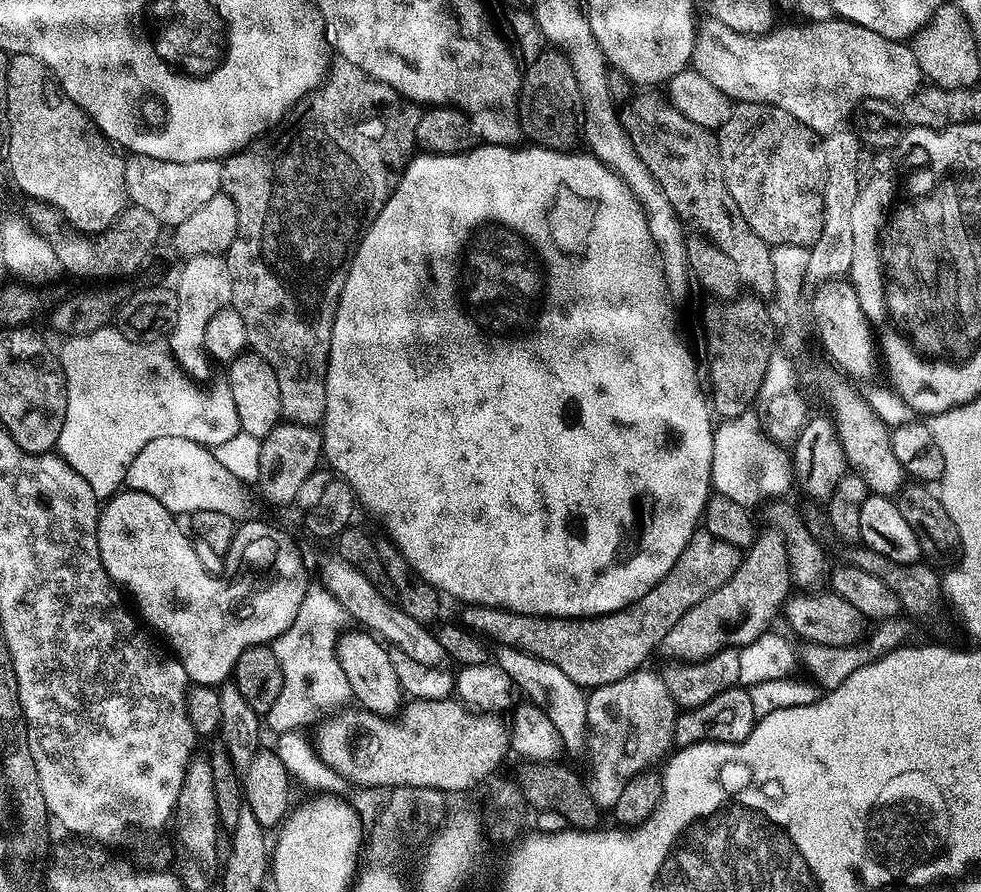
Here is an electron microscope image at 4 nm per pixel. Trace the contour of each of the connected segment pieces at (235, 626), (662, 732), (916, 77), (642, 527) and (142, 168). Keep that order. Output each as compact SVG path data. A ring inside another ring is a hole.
M117 491L99 509L96 521L102 566L117 588L127 593L130 600L132 595L131 603L134 608L136 603L139 619L153 633L164 635L163 643L184 667L189 681L196 686L220 686L235 673L242 650L275 642L298 618L298 606L302 606L302 598L310 587L308 572L292 544L280 548L277 543L272 548L242 548L239 555L244 565L237 570L236 580L224 580L223 575L212 575L202 566L193 537L188 537L176 520L179 519L174 513L156 498L150 498L150 494Z
M655 671L632 672L618 682L591 689L588 697L588 746L586 760L592 763L592 780L587 781L594 802L611 810L626 790L626 784L657 766L673 751L678 709L666 682Z
M839 18L799 23L800 24L794 25L793 28L783 28L783 26L777 27L771 32L767 32L764 36L738 34L734 30L730 30L721 24L715 22L709 23L708 33L706 33L705 36L703 33L702 38L697 39L696 41L696 51L692 54L692 64L694 65L694 68L700 72L703 78L708 78L714 86L718 86L718 89L722 90L722 93L728 95L733 102L769 104L775 108L781 108L782 110L786 110L786 114L794 114L794 118L798 118L798 122L810 126L810 130L820 133L821 137L824 138L839 133L841 129L845 127L843 124L851 118L852 111L854 111L859 104L866 103L867 100L885 100L888 104L904 104L908 99L911 101L913 97L917 95L915 92L920 88L922 73L920 71L920 63L918 62L916 53L907 43L888 40L877 32L866 30L861 24L852 24L848 20L841 20Z
M481 143L471 152L461 152L454 156L435 154L417 154L412 157L404 177L392 192L392 197L384 203L375 220L369 223L364 237L352 259L350 270L346 274L346 286L338 302L334 318L334 334L330 338L330 362L326 374L326 414L322 421L323 449L332 456L333 471L347 480L356 499L364 504L384 523L387 535L394 541L406 562L410 562L412 571L422 574L436 591L445 597L453 596L464 600L465 605L484 604L488 608L506 608L509 612L521 612L531 616L566 616L569 618L587 618L605 616L622 610L638 598L642 598L659 580L678 562L682 550L686 550L692 541L692 535L701 527L704 508L713 491L712 459L714 458L714 413L709 397L702 387L702 376L696 373L697 357L693 349L684 345L680 332L676 329L676 312L668 288L668 279L664 276L664 266L660 249L648 225L648 215L635 194L628 188L628 183L612 168L594 155L581 150L557 150L539 146L509 146L507 144Z
M129 155L124 161L124 185L128 200L135 207L154 214L161 225L175 226L186 222L190 214L202 210L210 198L221 195L222 163L220 160L202 162L166 162L162 158Z

